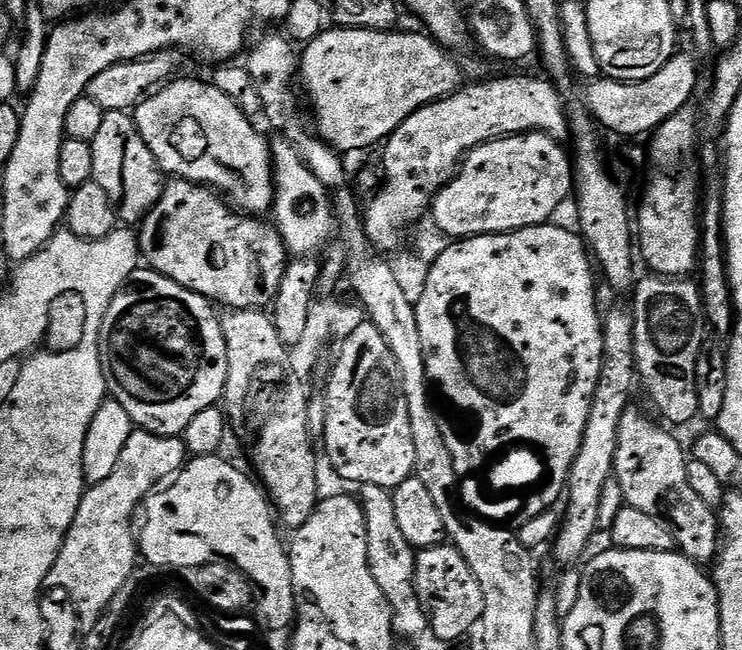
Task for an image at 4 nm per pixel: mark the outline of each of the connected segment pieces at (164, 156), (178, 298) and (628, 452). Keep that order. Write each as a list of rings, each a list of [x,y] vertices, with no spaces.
[[[181,78],[173,79],[171,82],[165,83],[163,86],[155,89],[151,94],[144,97],[134,109],[134,119],[138,130],[142,134],[142,138],[146,142],[146,146],[150,146],[150,150],[154,154],[154,158],[160,164],[161,173],[167,174],[172,178],[179,178],[181,180],[188,180],[191,184],[202,184],[215,190],[237,213],[247,214],[249,217],[256,218],[261,214],[259,212],[266,212],[266,214],[273,211],[273,171],[274,163],[272,158],[272,149],[269,141],[264,141],[264,136],[255,128],[253,121],[245,115],[243,109],[239,107],[234,101],[227,97],[222,90],[215,87],[212,82],[203,84],[200,80],[180,80]]]
[[[151,270],[137,271],[132,279],[121,288],[120,293],[110,302],[110,306],[106,310],[106,318],[102,322],[102,330],[100,331],[100,365],[104,371],[104,380],[108,383],[111,399],[122,404],[123,409],[129,414],[133,425],[137,429],[153,432],[159,436],[180,438],[183,437],[187,427],[190,426],[190,422],[202,410],[217,407],[223,401],[226,374],[228,373],[228,359],[226,358],[226,338],[222,334],[222,326],[220,325],[221,317],[218,312],[216,316],[215,310],[217,311],[207,296],[200,296],[196,292],[191,292],[189,288],[184,288],[178,282],[174,282],[170,278],[166,278],[162,274]]]
[[[636,406],[622,414],[622,422],[618,422],[618,450],[612,467],[614,477],[622,488],[627,507],[650,514],[650,518],[674,538],[676,548],[689,560],[701,566],[711,565],[718,551],[717,513],[690,487],[685,445],[683,448],[667,432],[669,429],[660,424],[639,412]]]

